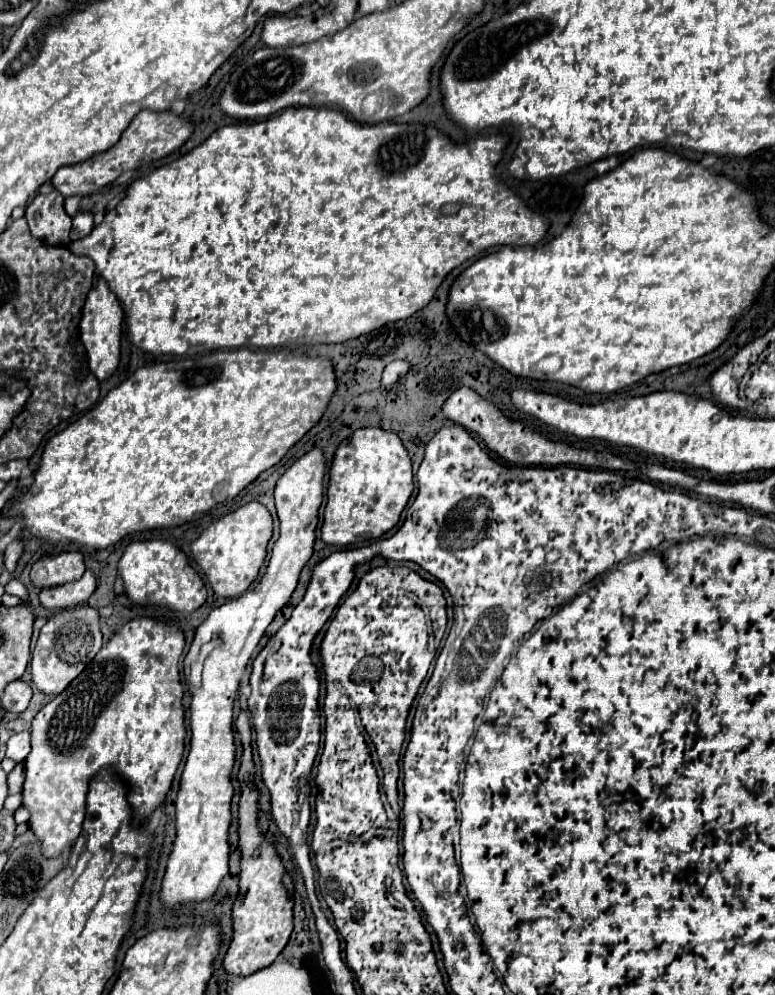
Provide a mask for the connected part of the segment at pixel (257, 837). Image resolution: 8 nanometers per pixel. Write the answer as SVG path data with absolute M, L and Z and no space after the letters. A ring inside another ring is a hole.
M246 779L242 783L242 797L240 797L240 847L242 847L240 893L232 909L234 939L224 959L224 969L232 975L242 977L268 967L282 953L294 929L292 923L294 901L282 883L286 869L278 857L274 843L268 841L258 827L258 795L260 795L258 787L252 783L252 779Z

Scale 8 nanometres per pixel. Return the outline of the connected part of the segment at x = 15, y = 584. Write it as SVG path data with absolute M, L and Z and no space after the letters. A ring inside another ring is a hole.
M12 579L4 589L6 589L6 593L24 599L24 603L30 603L30 595L28 595L28 591L26 591L26 587L24 587L24 583L20 579Z

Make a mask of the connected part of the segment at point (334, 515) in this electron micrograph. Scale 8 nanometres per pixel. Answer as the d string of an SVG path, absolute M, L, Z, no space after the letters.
M380 427L358 429L348 441L340 443L332 459L322 541L350 547L382 537L400 521L412 489L412 463L398 435Z

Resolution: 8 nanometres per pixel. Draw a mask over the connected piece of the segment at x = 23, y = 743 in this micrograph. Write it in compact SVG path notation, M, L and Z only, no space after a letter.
M22 731L22 733L16 733L8 739L8 751L6 751L6 757L14 759L14 761L24 761L26 755L30 753L30 731Z

